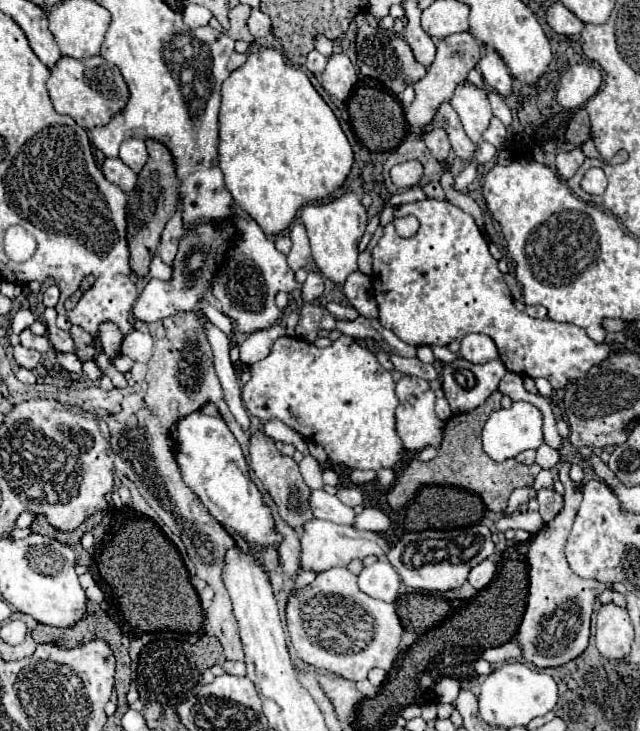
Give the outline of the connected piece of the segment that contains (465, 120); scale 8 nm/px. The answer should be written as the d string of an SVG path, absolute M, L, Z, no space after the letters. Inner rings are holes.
M465 82L465 84L457 86L451 106L457 112L463 128L465 128L465 134L477 144L483 136L483 130L487 130L489 120L493 118L487 94L479 88L475 88L473 84Z

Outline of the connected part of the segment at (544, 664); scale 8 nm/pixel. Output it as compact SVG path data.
M563 462L559 466L559 480L565 486L565 506L563 510L547 522L531 540L531 550L527 552L529 560L529 596L523 620L515 634L515 642L519 642L521 656L525 662L537 668L557 668L563 666L577 656L581 656L589 644L589 620L593 612L595 598L607 588L597 580L579 578L565 560L565 542L571 532L573 520L577 516L583 492L569 478L569 464Z

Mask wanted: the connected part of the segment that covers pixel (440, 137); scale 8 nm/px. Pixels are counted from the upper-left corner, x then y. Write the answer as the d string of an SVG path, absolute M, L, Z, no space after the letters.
M431 130L427 136L425 136L425 144L427 148L431 150L433 158L437 160L447 160L449 158L449 150L451 150L451 144L449 144L449 138L447 138L447 132L445 130Z

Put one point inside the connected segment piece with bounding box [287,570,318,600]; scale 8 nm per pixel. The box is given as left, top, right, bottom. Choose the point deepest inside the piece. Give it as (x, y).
(304, 578)

